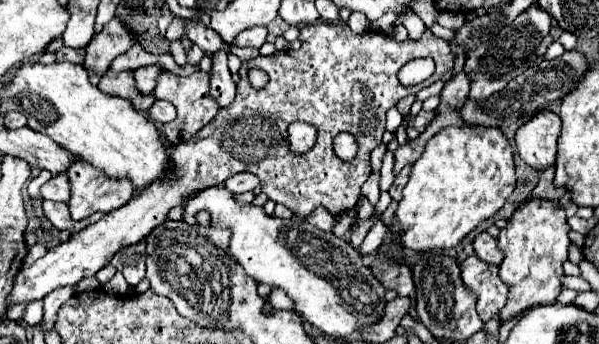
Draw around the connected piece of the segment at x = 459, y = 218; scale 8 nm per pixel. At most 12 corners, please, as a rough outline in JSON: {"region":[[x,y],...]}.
{"region":[[445,128],[413,164],[391,228],[455,248],[511,196],[499,128]]}

